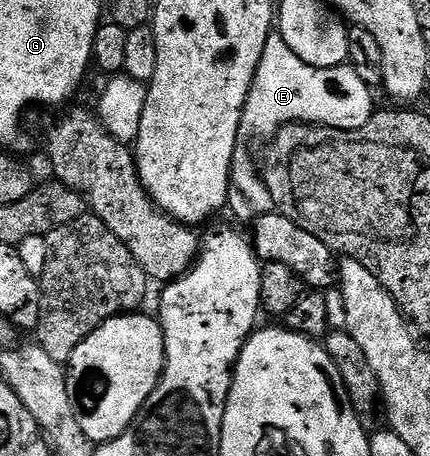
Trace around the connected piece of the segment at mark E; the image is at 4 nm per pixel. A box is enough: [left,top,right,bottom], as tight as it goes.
[242,34,376,138]

